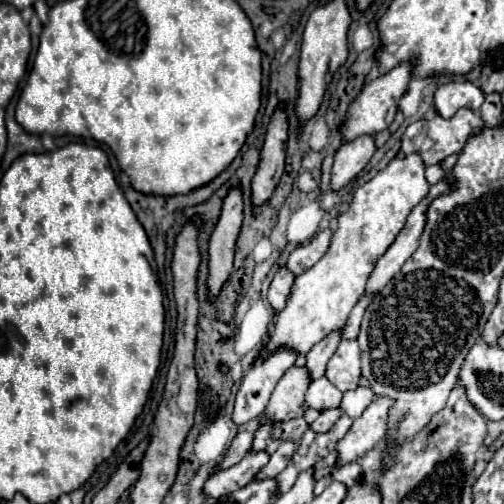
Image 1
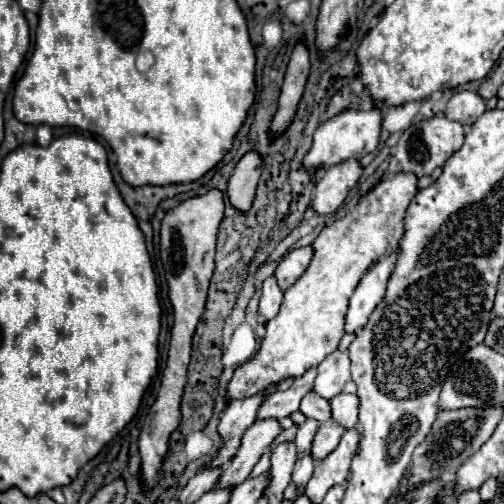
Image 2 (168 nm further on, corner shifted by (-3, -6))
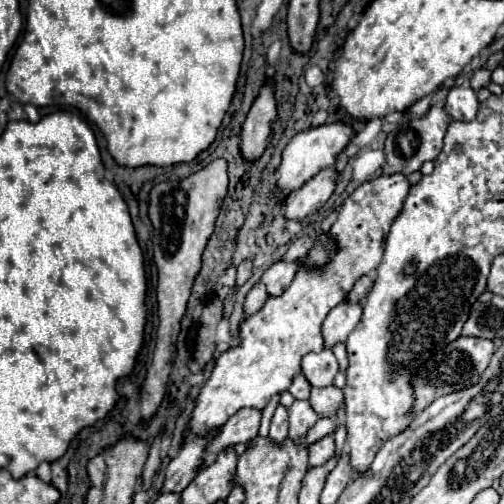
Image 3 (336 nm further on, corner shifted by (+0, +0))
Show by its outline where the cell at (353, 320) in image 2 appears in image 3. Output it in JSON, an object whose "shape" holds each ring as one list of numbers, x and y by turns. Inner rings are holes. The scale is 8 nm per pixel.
{"shape":[[347,299,341,301,325,319,323,323,323,337,325,337,325,347,333,347,339,341,345,341,347,335,357,327,361,321,363,313,363,303,349,303]]}

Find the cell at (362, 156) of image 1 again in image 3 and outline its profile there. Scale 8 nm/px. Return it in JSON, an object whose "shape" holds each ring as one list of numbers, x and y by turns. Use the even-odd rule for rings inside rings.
{"shape":[[335,167,323,169,317,173,317,177,309,179,301,189,291,193,285,203,285,217,289,219,303,219,315,211,319,211,329,197,333,195,337,181,339,181,339,171]]}

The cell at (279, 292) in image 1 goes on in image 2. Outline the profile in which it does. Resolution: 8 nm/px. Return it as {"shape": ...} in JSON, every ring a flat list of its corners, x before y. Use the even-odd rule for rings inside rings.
{"shape":[[268,277,262,283,262,295,260,295,260,303,258,303,258,313,264,319,272,319,276,315,276,311,280,309,282,303,282,291,276,287,276,279]]}

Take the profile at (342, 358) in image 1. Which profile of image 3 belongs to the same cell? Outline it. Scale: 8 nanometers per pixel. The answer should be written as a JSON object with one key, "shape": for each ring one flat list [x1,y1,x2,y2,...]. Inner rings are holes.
{"shape":[[323,349,319,353,307,353,303,357,303,375,313,387,327,387,333,383,339,365,333,357,331,349]]}

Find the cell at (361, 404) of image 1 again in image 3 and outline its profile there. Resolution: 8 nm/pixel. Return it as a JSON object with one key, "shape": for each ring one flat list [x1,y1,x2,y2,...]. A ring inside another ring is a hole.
{"shape":[[329,385,325,389,311,389,309,403,319,417,333,417,333,413,339,413,343,409,345,397,339,387]]}

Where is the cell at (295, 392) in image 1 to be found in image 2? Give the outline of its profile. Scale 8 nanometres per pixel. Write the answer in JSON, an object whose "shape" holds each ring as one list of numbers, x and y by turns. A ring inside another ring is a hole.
{"shape":[[264,419,264,423,254,423,242,437,240,449,234,455,234,459,226,465,222,471,216,489,232,489,240,485,252,471,252,467,258,463,264,449,278,437,280,425,276,419]]}

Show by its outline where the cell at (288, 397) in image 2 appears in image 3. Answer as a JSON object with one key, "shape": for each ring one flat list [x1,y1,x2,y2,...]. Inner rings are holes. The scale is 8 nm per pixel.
{"shape":[[239,409,223,425,223,431,209,443,203,467,211,465,221,449,225,449,229,445,235,445,235,443,247,443,253,437,257,437,259,423,261,423,261,413,257,413,257,409]]}

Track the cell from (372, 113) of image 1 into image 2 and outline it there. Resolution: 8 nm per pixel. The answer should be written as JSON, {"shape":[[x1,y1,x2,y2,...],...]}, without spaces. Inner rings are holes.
{"shape":[[374,107,370,111,360,111,360,109,342,111,316,129,312,147,302,159,302,167,306,171,314,173,318,169,328,169,332,165,338,165,348,159,360,159,378,147,380,131,382,131,382,113,378,107]]}

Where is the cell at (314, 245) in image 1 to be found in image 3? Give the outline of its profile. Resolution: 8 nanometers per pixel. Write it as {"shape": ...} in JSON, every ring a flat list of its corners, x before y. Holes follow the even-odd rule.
{"shape":[[281,259,281,261,273,263,261,277,261,281,267,285,267,293,269,295,281,295,289,287,297,269,299,269,299,261,289,263,289,261]]}

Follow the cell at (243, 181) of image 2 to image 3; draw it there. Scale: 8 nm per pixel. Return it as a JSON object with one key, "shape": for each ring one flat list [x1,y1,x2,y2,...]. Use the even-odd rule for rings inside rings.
{"shape":[[263,85,261,93,257,95,243,131,241,131,241,155,245,161,253,163,257,161,265,147,271,141,271,133,273,133,273,123,277,121,277,111,275,111,275,99,273,99,273,87,271,85]]}

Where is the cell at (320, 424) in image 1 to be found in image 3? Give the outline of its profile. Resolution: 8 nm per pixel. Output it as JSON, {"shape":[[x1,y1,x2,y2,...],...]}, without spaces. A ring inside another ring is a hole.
{"shape":[[333,435,323,437,321,441,309,445,309,467,317,467,323,465,331,455,335,453,335,443,333,443]]}

